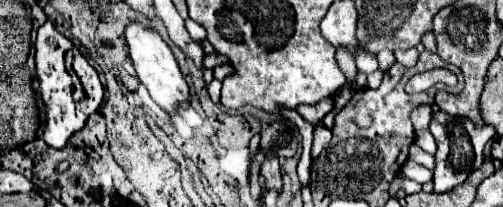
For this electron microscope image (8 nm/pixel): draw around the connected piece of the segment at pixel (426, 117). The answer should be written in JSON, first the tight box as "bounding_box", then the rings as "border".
{"bounding_box":[410,105,432,131],"border":[[[422,105],[422,107],[416,107],[410,115],[412,124],[416,131],[420,129],[428,129],[428,123],[432,119],[432,109],[428,105]]]}

